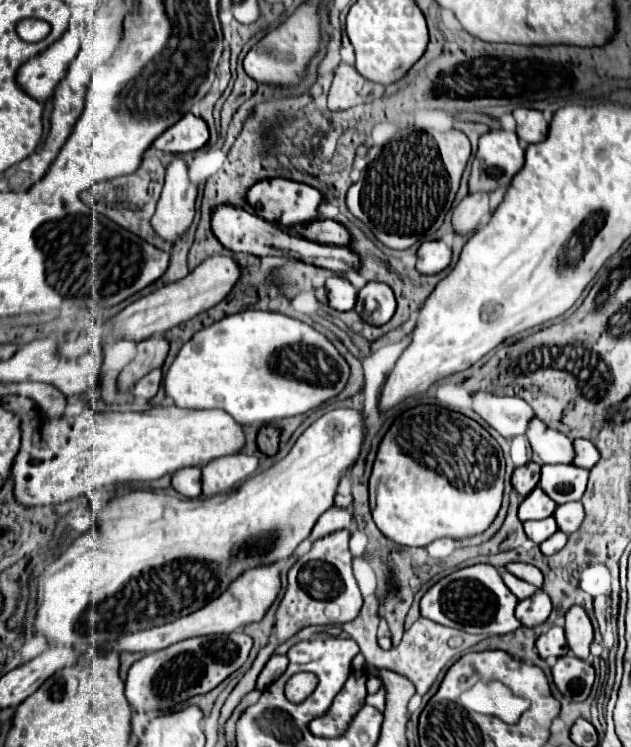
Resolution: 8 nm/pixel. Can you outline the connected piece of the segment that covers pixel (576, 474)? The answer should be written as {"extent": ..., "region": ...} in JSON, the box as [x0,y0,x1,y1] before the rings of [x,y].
{"extent":[540,465,588,505],"region":[[[542,465],[540,487],[558,505],[580,501],[588,481],[588,471],[576,465]]]}

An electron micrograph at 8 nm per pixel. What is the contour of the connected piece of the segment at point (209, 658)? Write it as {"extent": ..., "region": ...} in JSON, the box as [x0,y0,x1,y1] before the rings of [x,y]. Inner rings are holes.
{"extent":[124,633,252,713],"region":[[[244,633],[228,635],[210,635],[210,637],[192,637],[182,643],[174,643],[166,649],[154,651],[132,663],[128,677],[124,681],[124,695],[130,701],[132,711],[148,713],[162,711],[164,707],[176,707],[182,701],[188,701],[194,695],[204,695],[212,687],[220,685],[232,669],[240,669],[248,659],[252,639]]]}

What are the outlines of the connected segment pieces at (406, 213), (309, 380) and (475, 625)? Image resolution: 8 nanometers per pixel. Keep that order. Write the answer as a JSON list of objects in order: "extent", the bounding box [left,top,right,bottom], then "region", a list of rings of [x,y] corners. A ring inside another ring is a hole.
[{"extent":[346,127,470,249],"region":[[[416,127],[400,129],[388,143],[374,145],[368,151],[368,167],[360,173],[360,179],[348,189],[346,195],[348,209],[356,219],[360,219],[366,227],[370,227],[370,231],[390,249],[408,249],[414,243],[428,241],[432,239],[434,231],[440,229],[446,213],[452,207],[468,159],[470,159],[470,141],[458,129],[450,129],[444,133],[434,129],[424,131]]]},{"extent":[162,311,348,425],"region":[[[242,311],[194,333],[194,337],[182,345],[176,359],[164,373],[162,385],[176,407],[224,409],[238,425],[264,425],[276,419],[306,413],[322,405],[344,389],[348,375],[348,363],[342,359],[336,347],[310,325],[282,313]]]},{"extent":[420,565,522,637],"region":[[[472,565],[450,573],[448,577],[440,579],[432,589],[428,589],[428,593],[420,601],[420,611],[422,617],[434,623],[462,629],[474,635],[492,637],[492,635],[506,635],[522,627],[522,623],[514,617],[516,603],[518,603],[516,595],[512,595],[512,591],[504,585],[496,567]]]}]

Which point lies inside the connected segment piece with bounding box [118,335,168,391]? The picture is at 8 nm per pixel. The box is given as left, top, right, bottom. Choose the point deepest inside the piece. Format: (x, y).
(151, 353)

